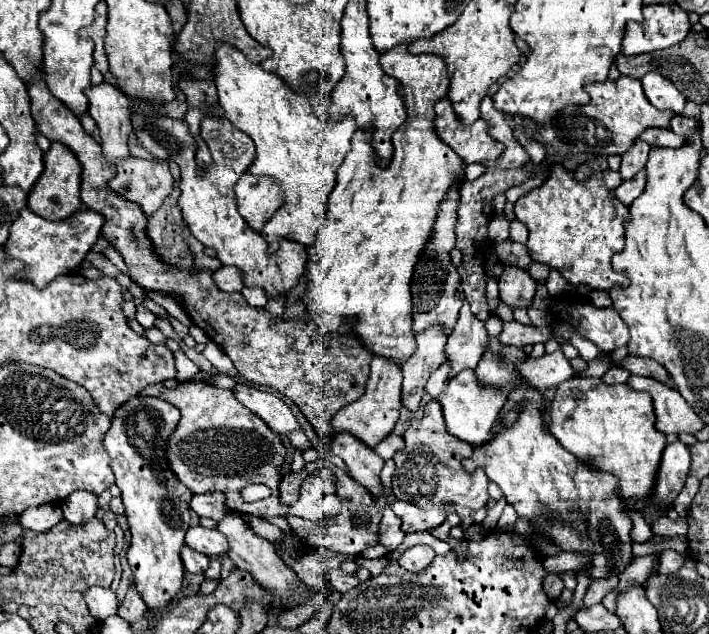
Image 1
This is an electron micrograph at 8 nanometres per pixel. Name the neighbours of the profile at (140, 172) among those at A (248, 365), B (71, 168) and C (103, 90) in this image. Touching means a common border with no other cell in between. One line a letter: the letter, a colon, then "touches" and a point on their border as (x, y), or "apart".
A: touches (123, 196)
B: apart
C: touches (122, 158)

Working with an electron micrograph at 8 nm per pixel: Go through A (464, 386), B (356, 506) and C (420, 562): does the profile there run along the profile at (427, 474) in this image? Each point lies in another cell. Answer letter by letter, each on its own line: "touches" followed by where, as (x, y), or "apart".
A: touches (447, 430)
B: apart
C: apart

